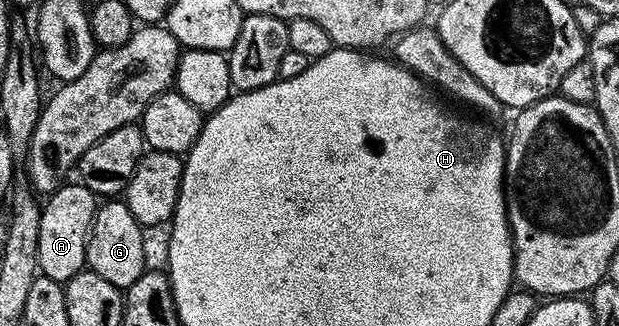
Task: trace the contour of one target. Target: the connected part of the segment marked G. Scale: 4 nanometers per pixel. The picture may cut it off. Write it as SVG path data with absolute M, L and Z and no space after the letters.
M116 197L101 202L96 208L96 216L88 234L87 270L98 273L98 277L121 289L134 285L134 281L138 281L138 277L142 277L146 270L144 234L145 228L134 217L134 213L130 213L127 203Z

